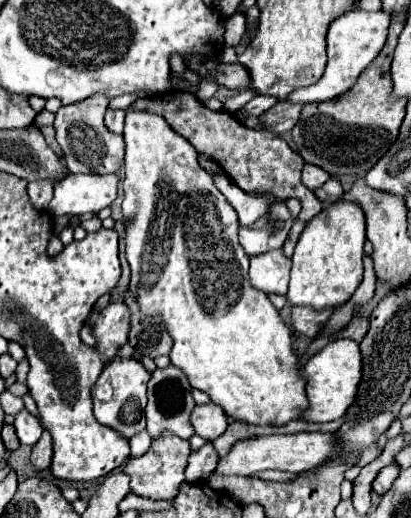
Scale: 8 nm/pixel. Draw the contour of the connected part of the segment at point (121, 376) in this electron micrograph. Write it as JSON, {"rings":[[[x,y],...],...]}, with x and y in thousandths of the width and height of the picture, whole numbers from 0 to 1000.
{"rings":[[[280,689],[265,705],[251,708],[246,728],[226,743],[226,778],[231,778],[231,805],[246,820],[260,820],[294,836],[304,847],[343,836],[353,828],[353,782],[358,782],[358,736],[367,724],[338,697]]]}

